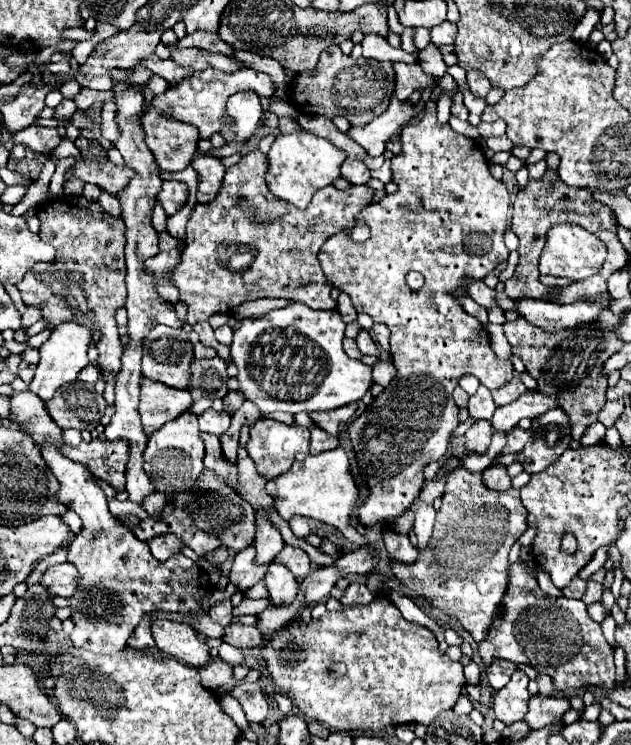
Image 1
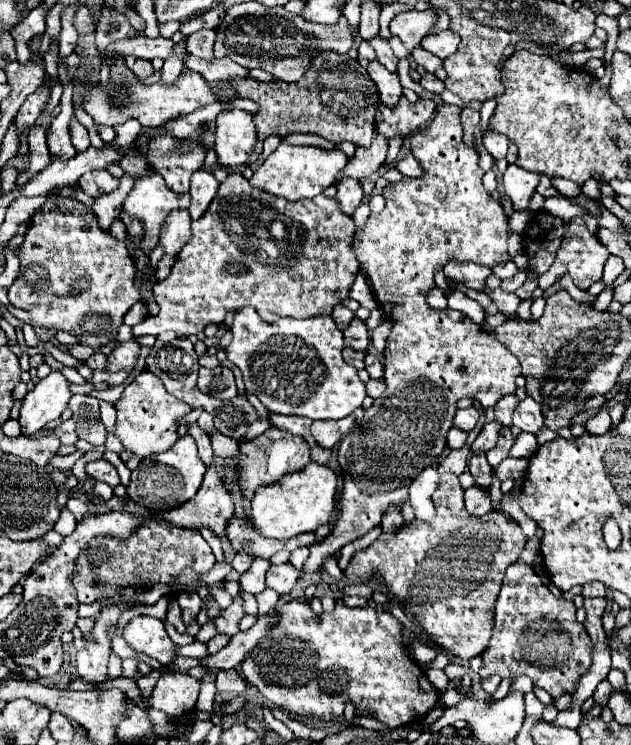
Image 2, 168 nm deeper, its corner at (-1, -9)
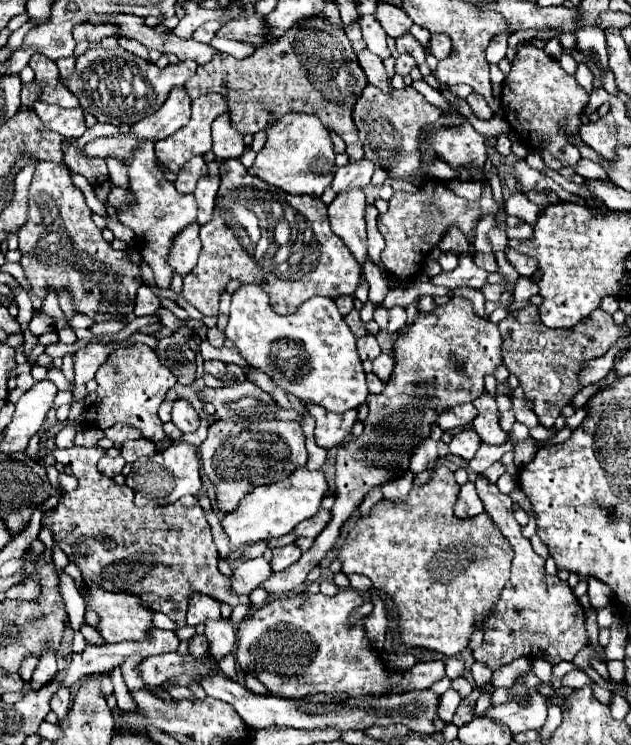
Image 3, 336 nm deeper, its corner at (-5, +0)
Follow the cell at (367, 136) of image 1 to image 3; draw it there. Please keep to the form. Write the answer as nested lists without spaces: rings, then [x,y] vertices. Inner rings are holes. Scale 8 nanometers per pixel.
[[[367,158],[357,160],[357,162],[349,162],[345,166],[339,166],[335,172],[335,178],[331,182],[331,188],[339,194],[345,192],[349,188],[365,188],[371,182],[375,164]]]

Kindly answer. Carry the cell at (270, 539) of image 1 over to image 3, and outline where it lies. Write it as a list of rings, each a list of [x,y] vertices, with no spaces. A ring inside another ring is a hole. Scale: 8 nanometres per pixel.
[[[265,558],[245,560],[237,570],[233,570],[233,592],[251,594],[251,590],[261,586],[271,574],[271,566]]]

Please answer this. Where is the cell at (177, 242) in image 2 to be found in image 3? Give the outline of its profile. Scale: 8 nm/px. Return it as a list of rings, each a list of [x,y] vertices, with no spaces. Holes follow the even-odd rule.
[[[193,222],[187,228],[183,228],[177,234],[177,238],[173,238],[171,250],[169,250],[169,264],[173,270],[177,270],[181,276],[185,276],[197,264],[199,252],[201,252],[199,224]]]

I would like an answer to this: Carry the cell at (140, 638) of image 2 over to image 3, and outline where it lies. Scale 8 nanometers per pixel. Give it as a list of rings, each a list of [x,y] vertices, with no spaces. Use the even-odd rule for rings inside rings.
[[[85,584],[91,592],[91,600],[87,602],[87,610],[95,610],[101,618],[99,622],[99,632],[103,636],[105,642],[125,642],[125,640],[147,640],[149,638],[149,630],[153,628],[153,610],[143,606],[143,600],[133,596],[133,594],[125,594],[125,592],[107,592],[101,586],[93,586],[93,584]]]

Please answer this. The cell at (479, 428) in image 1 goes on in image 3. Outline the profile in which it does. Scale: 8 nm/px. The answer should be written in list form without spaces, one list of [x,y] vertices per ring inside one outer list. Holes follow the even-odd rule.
[[[477,476],[475,486],[485,512],[493,518],[497,528],[505,534],[515,550],[509,584],[503,588],[501,598],[497,600],[495,614],[485,622],[483,644],[481,648],[473,650],[475,660],[489,666],[491,670],[507,666],[521,656],[533,660],[541,658],[551,662],[553,666],[563,660],[571,662],[573,656],[589,644],[585,632],[585,614],[577,596],[567,582],[559,580],[557,576],[547,576],[545,560],[537,556],[531,548],[531,542],[521,536],[521,526],[513,516],[511,498],[507,494],[501,494],[499,488],[485,476]]]

